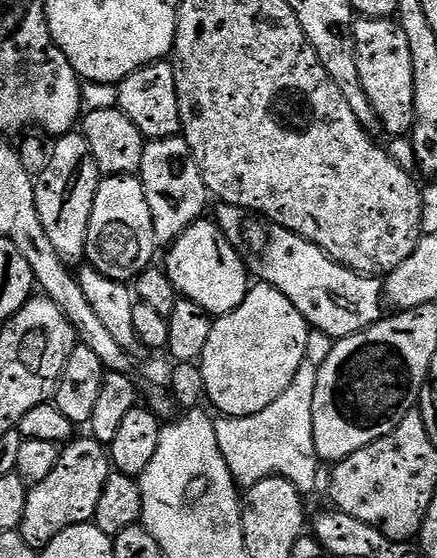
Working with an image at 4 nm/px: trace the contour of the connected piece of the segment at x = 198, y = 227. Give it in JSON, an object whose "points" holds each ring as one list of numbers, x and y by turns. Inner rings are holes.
{"points":[[205,217,199,219,182,237,178,237,167,248,166,270,177,296,202,305,209,315,219,317,238,309,248,296,250,280,244,268,241,252,224,234,219,222]]}

